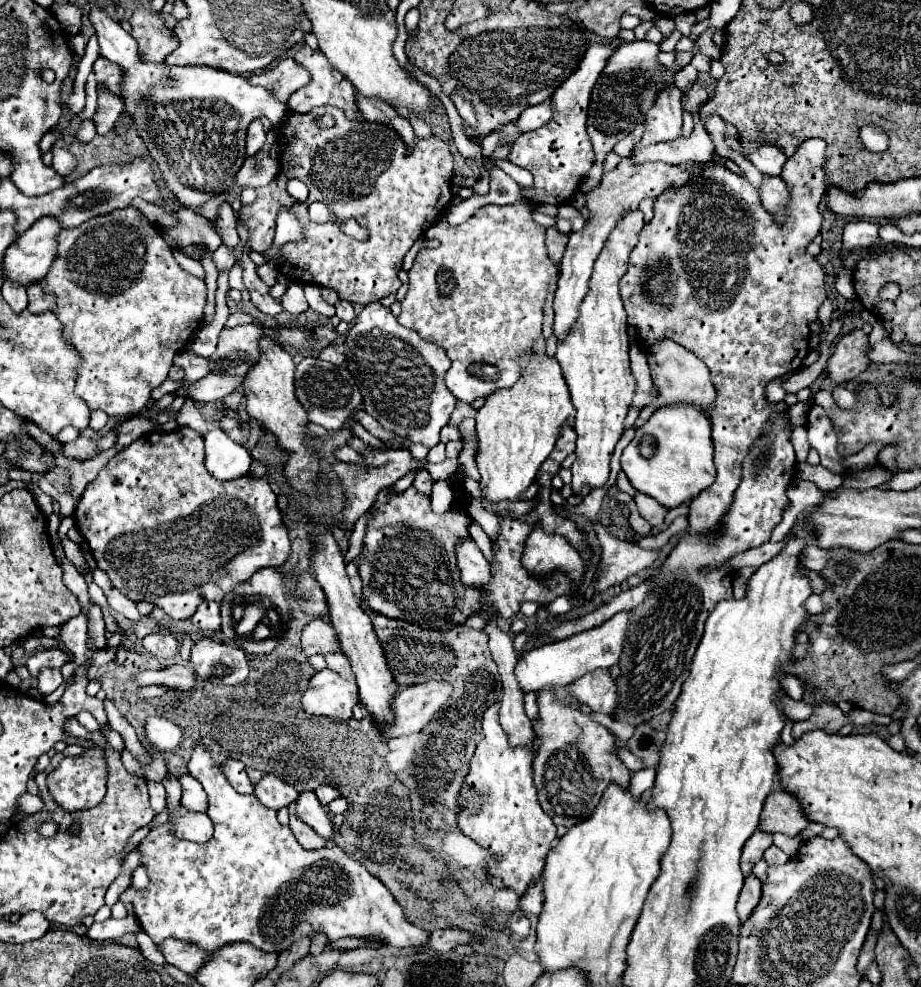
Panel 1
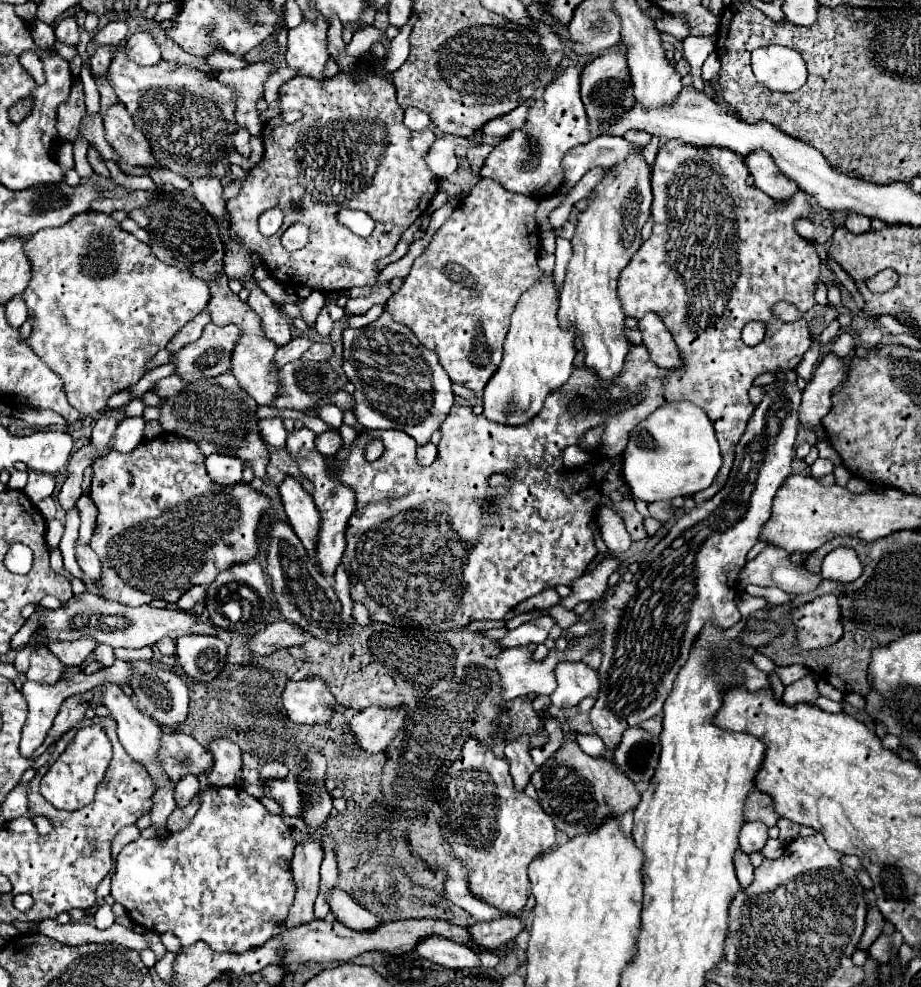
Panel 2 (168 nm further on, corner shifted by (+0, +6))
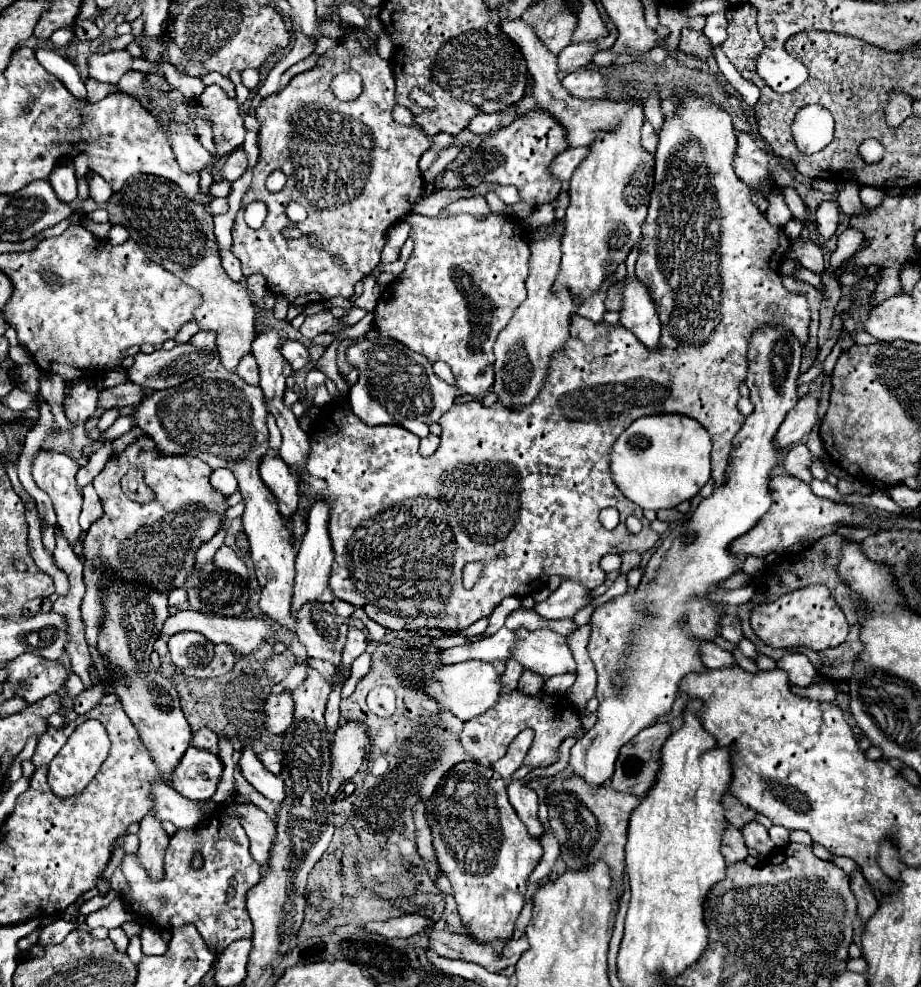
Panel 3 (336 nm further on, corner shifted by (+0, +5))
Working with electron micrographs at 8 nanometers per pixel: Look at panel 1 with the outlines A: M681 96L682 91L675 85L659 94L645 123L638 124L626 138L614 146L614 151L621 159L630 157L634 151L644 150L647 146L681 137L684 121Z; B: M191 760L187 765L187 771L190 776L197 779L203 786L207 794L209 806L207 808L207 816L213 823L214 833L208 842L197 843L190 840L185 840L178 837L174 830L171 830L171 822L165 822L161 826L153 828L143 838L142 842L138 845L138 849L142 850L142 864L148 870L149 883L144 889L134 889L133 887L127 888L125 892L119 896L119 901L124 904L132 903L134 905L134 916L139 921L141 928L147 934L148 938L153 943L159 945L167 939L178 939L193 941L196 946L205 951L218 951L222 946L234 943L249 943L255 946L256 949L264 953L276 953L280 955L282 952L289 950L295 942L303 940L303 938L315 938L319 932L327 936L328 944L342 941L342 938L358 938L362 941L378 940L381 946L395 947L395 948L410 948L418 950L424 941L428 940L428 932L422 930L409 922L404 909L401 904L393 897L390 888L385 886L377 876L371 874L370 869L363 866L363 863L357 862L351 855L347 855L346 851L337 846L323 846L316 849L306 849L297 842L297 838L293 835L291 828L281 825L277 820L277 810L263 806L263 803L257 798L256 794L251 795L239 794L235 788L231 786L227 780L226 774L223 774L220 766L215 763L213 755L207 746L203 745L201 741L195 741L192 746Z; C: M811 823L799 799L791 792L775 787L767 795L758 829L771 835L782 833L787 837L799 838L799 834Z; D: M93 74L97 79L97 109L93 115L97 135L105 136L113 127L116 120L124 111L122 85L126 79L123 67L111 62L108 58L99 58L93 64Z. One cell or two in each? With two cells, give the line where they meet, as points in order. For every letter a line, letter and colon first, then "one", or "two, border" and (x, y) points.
A: two, border (643, 124), (642, 136), (633, 146), (634, 150)
B: one
C: one
D: two, border (98, 86), (103, 85), (122, 99)

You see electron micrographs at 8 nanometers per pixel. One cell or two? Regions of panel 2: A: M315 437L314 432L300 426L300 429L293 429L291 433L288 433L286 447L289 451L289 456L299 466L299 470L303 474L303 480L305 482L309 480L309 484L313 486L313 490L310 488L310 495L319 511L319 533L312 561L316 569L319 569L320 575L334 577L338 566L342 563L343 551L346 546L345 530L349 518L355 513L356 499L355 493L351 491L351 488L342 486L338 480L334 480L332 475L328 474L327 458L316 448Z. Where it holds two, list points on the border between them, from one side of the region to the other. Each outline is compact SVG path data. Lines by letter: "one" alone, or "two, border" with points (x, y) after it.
A: one

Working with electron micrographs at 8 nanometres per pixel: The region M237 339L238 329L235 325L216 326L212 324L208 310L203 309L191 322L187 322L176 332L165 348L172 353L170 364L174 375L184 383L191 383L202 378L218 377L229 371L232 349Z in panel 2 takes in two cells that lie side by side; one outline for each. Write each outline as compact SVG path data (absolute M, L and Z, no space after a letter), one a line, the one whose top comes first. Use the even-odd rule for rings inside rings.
M203 309L200 314L195 316L191 322L187 322L183 328L176 332L175 336L171 338L171 341L165 346L166 350L171 353L177 352L183 345L191 344L202 336L205 325L211 322L210 316L208 316L208 310Z
M216 324L205 325L202 336L191 344L183 345L183 348L171 354L174 375L184 383L196 382L202 378L218 377L229 371L231 366L232 349L238 339L238 329L235 325L216 326Z

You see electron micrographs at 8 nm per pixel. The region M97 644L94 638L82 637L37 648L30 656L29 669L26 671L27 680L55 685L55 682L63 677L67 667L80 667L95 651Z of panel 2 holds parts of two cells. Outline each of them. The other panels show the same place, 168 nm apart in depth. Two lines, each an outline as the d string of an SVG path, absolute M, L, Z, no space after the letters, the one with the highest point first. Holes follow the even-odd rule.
M82 637L78 640L50 643L49 650L68 667L80 667L80 664L95 651L97 644L94 638Z
M49 646L37 648L30 656L29 669L26 671L28 681L39 684L55 685L63 677L67 665L60 662Z

